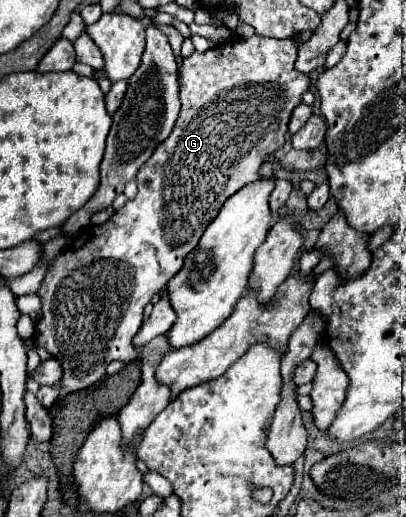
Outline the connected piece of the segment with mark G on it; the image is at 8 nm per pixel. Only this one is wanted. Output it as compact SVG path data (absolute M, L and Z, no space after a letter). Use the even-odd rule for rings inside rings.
M250 36L250 38L234 38L234 40L228 40L224 44L218 44L206 52L194 52L192 56L188 56L182 66L180 66L180 78L182 78L182 88L180 88L180 102L182 102L182 110L180 110L180 116L176 120L176 126L170 134L168 140L164 140L158 150L152 154L150 162L146 166L140 168L138 172L138 194L134 200L128 200L120 210L114 212L114 216L104 222L102 226L90 226L82 232L82 244L80 244L80 236L76 236L70 246L66 248L66 252L62 252L58 258L52 260L50 264L50 270L38 290L38 296L42 300L42 316L36 324L36 332L34 332L34 342L42 348L46 348L64 368L64 376L60 380L60 386L62 386L62 392L78 392L78 390L84 390L92 384L96 384L104 372L106 372L106 366L112 362L112 360L122 360L122 362L132 362L138 358L138 350L132 346L132 338L134 334L138 332L140 324L142 324L142 312L144 312L144 306L152 300L154 294L158 294L172 276L176 276L182 268L182 262L186 258L186 254L190 250L196 248L200 236L204 234L204 230L208 228L208 224L216 218L216 214L220 212L222 204L234 194L238 192L242 186L254 182L260 178L260 166L264 164L264 158L274 154L278 148L282 148L284 140L286 140L286 134L288 134L288 122L290 122L290 116L292 116L292 110L302 104L302 94L310 88L310 78L302 72L298 72L294 68L294 62L296 62L296 56L298 56L298 48L300 48L300 42L296 36L290 36L290 38L264 38L264 36Z

